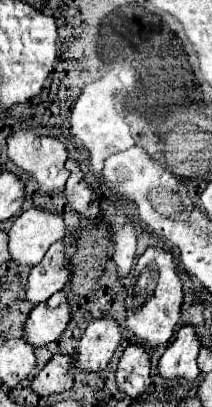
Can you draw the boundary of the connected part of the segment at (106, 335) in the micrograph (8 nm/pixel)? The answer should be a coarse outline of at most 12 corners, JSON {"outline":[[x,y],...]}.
{"outline":[[93,320],[75,352],[75,374],[105,370],[123,332]]}

